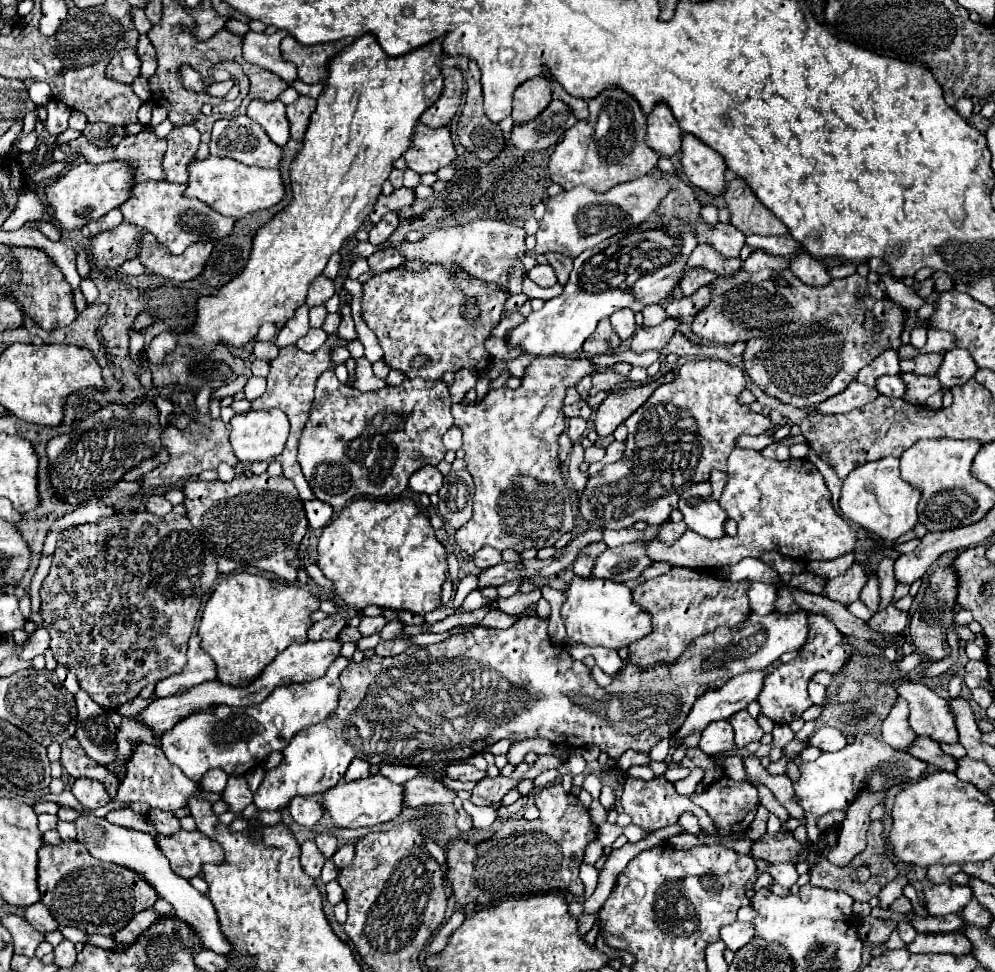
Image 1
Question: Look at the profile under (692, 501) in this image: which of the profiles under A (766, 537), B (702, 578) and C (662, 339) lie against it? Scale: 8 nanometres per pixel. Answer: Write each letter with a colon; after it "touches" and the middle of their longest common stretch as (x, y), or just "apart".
A: touches (704, 535)
B: apart
C: apart

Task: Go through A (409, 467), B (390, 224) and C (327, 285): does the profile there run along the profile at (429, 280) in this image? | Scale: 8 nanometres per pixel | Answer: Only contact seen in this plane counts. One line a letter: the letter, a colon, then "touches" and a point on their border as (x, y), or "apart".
A: touches (423, 377)
B: apart
C: apart

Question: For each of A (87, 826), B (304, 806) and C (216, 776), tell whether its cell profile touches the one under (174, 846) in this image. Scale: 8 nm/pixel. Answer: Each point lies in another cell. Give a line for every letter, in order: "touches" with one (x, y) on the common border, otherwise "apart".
A: touches (168, 861)
B: apart
C: apart

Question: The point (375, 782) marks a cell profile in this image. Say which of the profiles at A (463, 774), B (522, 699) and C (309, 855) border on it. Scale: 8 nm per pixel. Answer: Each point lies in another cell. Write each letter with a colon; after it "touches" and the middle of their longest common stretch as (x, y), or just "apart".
A: apart
B: touches (332, 787)
C: apart

